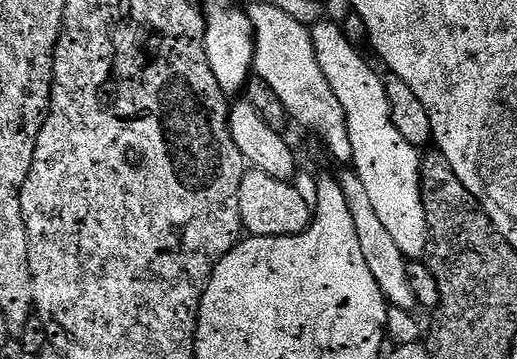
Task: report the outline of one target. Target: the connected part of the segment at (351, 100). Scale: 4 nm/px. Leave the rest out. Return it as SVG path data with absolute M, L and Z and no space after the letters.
M325 18L312 25L311 31L323 78L327 78L347 118L353 151L352 167L371 197L371 206L375 206L379 222L387 226L387 234L391 234L395 246L399 246L410 261L420 261L429 246L429 227L421 201L422 153L413 148L399 130L395 130L382 73L377 73L365 61L365 52L360 47L347 40L342 25L332 24Z

